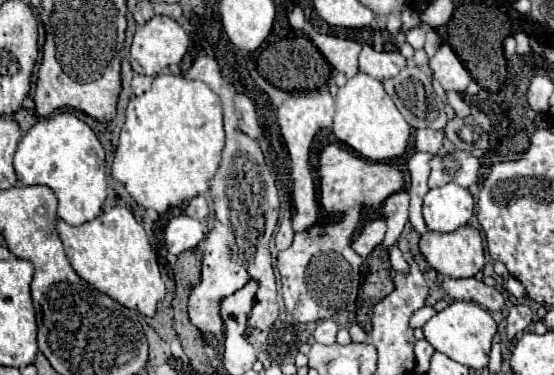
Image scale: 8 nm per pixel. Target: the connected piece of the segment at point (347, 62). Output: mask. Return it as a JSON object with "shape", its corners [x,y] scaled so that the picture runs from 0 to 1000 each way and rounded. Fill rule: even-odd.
{"shape":[[[569,91],[561,96],[561,107],[605,187],[619,192],[626,208],[637,208],[641,197],[648,197],[648,171],[644,171],[644,155],[652,139],[648,112],[616,107],[587,91]]]}

